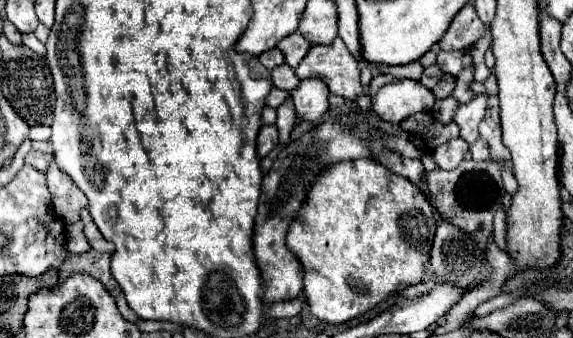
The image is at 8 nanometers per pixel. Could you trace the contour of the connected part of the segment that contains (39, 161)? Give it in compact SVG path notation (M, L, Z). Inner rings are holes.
M34 153L34 155L28 155L28 159L26 159L30 165L34 165L36 169L40 169L40 171L46 171L46 167L50 165L50 161L52 161L52 155L44 155L44 153Z

